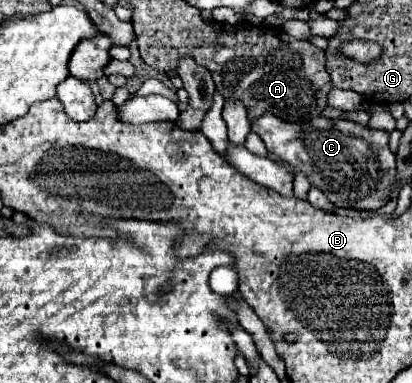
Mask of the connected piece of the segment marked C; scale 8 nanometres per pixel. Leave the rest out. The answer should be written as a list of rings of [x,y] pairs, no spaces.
[[[275,115],[257,117],[251,123],[251,129],[263,139],[269,153],[279,157],[281,161],[299,167],[313,187],[319,187],[333,205],[353,207],[353,209],[379,209],[387,201],[387,187],[395,181],[395,155],[389,151],[389,133],[383,129],[371,129],[369,125],[361,125],[347,119],[327,119],[319,117],[307,123],[287,123],[277,119]]]

